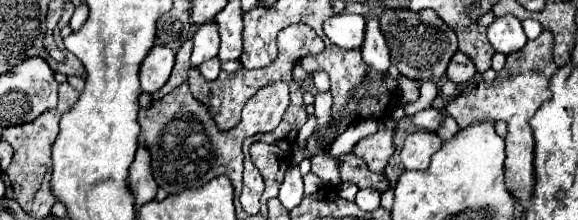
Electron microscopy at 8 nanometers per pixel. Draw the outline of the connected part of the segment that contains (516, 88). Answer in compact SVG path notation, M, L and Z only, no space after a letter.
M542 31L540 37L528 41L524 49L510 53L506 57L504 69L496 75L496 79L488 85L484 81L468 83L448 105L446 111L456 119L460 129L466 129L476 123L484 121L506 121L508 133L506 133L506 163L504 163L504 185L510 191L510 195L522 203L530 201L532 185L534 185L534 137L532 129L528 129L530 117L538 111L542 101L548 101L550 89L548 81L552 73L558 69L552 61L552 33Z

